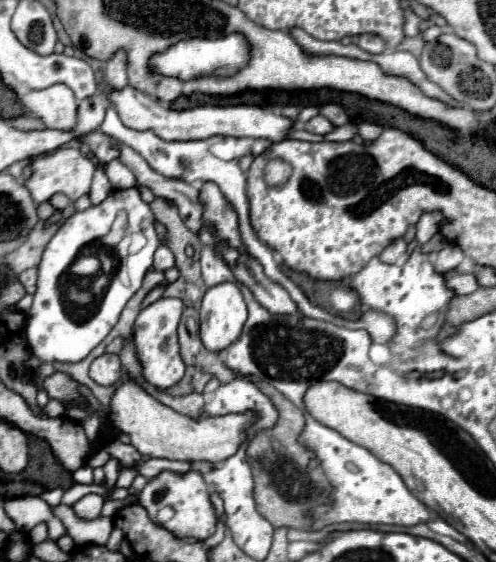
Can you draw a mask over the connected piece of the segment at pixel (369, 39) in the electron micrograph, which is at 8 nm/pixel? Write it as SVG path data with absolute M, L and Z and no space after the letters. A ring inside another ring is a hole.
M362 34L360 40L358 40L358 46L362 50L370 52L370 54L380 54L380 52L386 52L388 50L386 42L380 36L376 36L376 34Z

